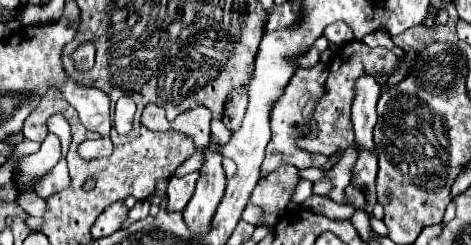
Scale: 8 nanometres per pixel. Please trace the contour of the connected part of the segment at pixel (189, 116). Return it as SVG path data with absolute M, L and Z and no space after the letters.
M198 106L180 114L174 122L170 122L170 128L192 136L194 148L202 150L210 142L210 112L204 106Z

